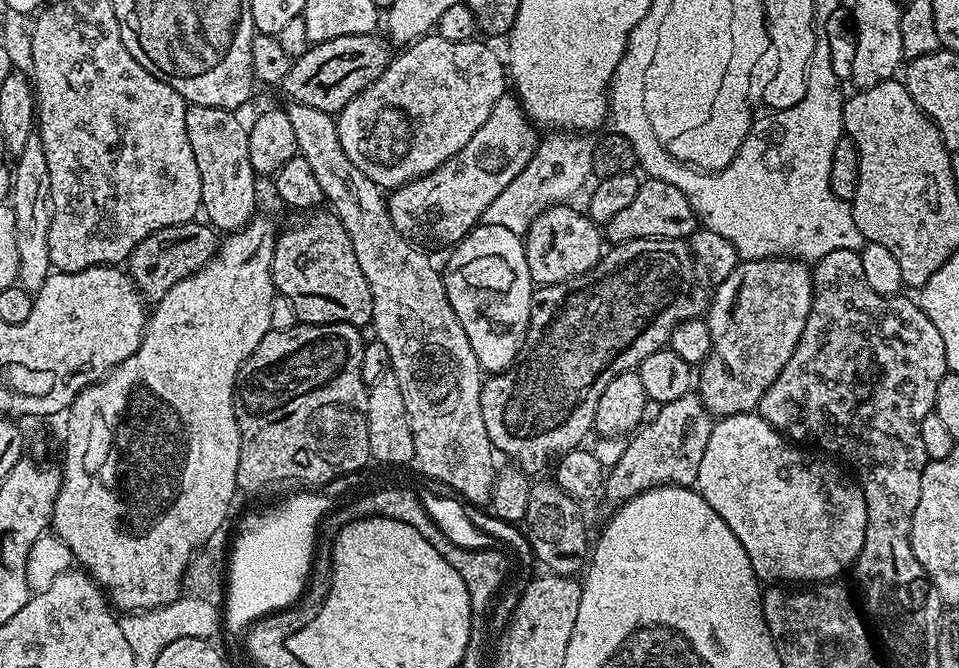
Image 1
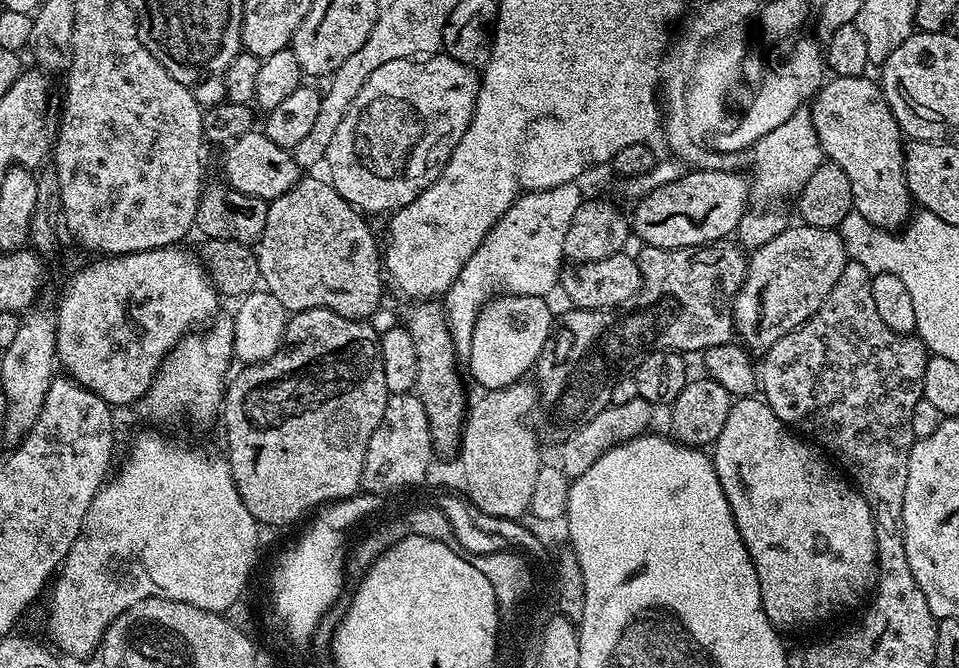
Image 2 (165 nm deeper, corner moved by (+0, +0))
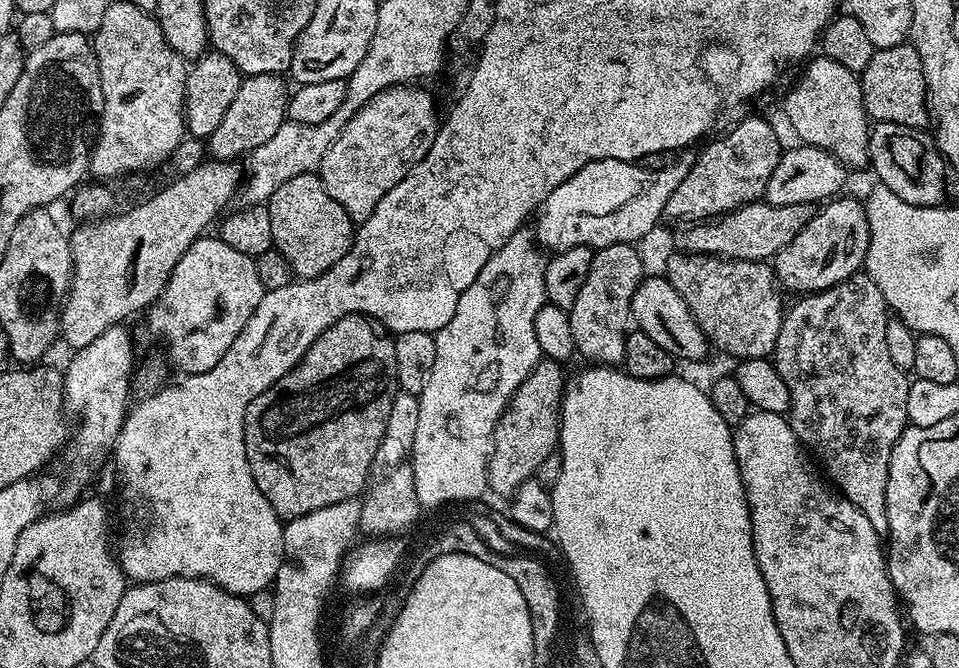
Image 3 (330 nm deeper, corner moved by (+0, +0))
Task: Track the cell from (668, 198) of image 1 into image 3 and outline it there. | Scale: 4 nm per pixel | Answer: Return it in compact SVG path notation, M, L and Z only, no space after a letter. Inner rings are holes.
M748 116L725 136L711 140L701 150L700 161L697 159L686 178L678 182L678 190L670 194L670 202L666 202L664 207L665 221L681 220L679 223L687 226L733 212L763 197L766 182L770 182L770 174L774 174L774 166L778 166L782 151L782 143L775 130L762 117Z

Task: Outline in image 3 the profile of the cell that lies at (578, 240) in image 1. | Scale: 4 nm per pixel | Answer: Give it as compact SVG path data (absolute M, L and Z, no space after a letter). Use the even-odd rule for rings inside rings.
M663 275L645 277L634 298L631 299L631 321L635 327L648 335L679 361L703 360L710 350L704 331L698 326L693 312L686 306L685 299L678 294L672 283Z

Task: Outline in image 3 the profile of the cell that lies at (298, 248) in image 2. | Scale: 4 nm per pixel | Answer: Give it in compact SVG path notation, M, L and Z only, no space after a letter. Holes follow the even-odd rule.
M316 172L298 174L298 178L290 178L290 182L282 182L278 190L267 202L270 214L270 230L272 231L272 247L286 258L292 267L293 277L309 280L328 272L338 258L342 258L350 250L354 235L352 215L326 190Z

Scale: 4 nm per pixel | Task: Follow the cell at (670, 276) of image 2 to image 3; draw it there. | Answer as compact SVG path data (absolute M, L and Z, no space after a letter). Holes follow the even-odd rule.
M677 251L675 255L668 260L667 280L685 299L686 306L693 312L709 345L721 353L736 357L737 361L771 357L776 350L778 330L786 311L785 297L776 282L771 263L762 260L726 260L719 256L699 256L693 252Z

